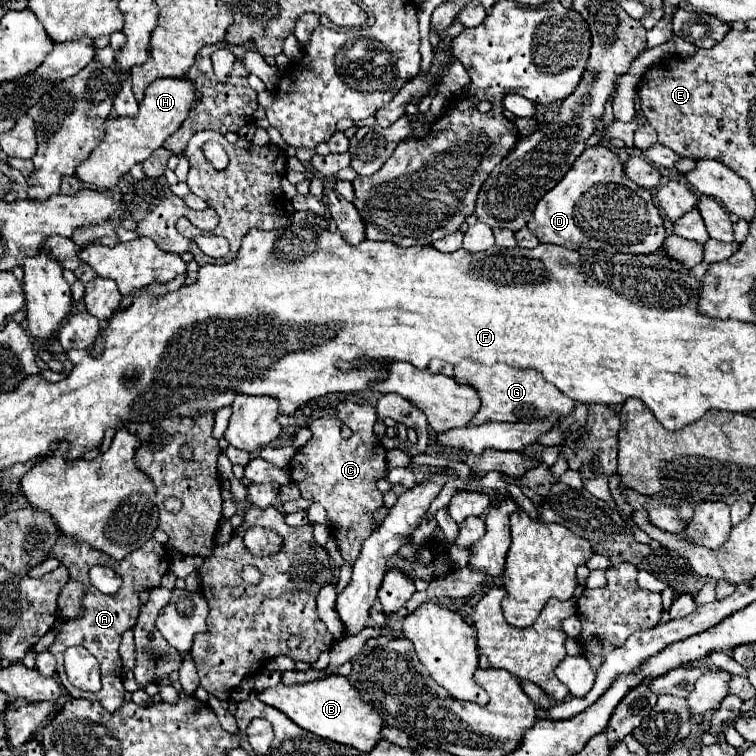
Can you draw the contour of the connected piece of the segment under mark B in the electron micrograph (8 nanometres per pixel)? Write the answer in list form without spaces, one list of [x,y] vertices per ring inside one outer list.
[[[332,674],[322,680],[314,680],[308,684],[294,684],[294,686],[278,684],[276,688],[268,688],[260,692],[258,698],[264,704],[274,706],[280,712],[284,712],[300,728],[320,738],[328,738],[332,742],[354,746],[360,752],[370,752],[382,740],[382,734],[380,734],[384,726],[382,716],[372,704],[360,698],[358,690],[348,682],[346,676]]]

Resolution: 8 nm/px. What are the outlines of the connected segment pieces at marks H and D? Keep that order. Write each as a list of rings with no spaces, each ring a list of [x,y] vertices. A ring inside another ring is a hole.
[[[162,78],[152,82],[146,92],[144,100],[140,102],[136,116],[110,116],[104,128],[104,140],[90,152],[90,156],[78,166],[76,176],[82,182],[94,184],[98,190],[110,190],[118,184],[120,176],[124,176],[134,164],[144,162],[154,148],[160,148],[164,140],[180,128],[184,116],[188,116],[188,108],[192,106],[194,88],[188,80],[182,78]]]
[[[606,146],[586,148],[568,176],[538,200],[526,226],[540,244],[572,244],[614,254],[654,254],[664,240],[662,218],[652,194],[624,176],[622,162]],[[616,206],[620,212],[612,212]]]

